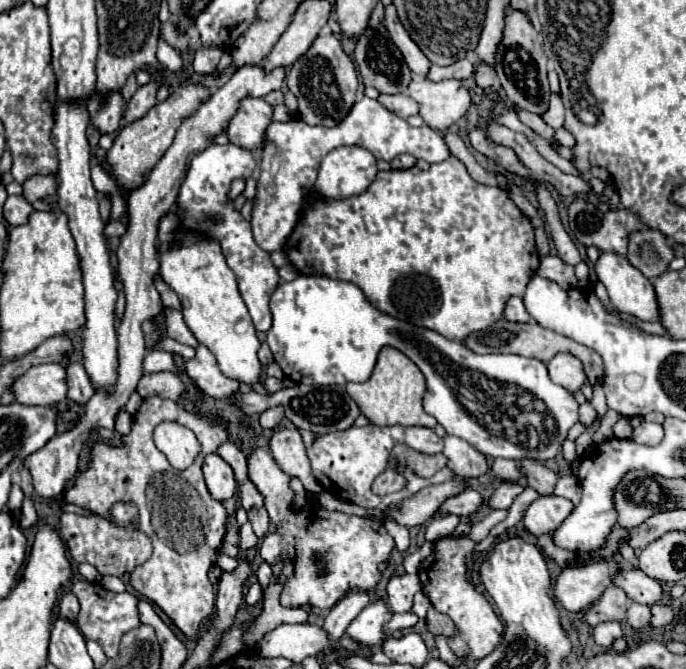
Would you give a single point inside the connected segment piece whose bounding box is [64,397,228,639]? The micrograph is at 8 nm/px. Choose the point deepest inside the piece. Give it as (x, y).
(175, 510)

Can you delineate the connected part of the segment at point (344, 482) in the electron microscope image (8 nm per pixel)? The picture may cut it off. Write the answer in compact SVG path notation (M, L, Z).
M366 425L366 427L350 427L346 431L328 433L322 435L318 441L308 447L308 457L312 463L312 471L324 491L334 495L340 501L350 501L360 507L378 507L386 509L382 499L374 499L374 493L370 491L372 481L386 469L390 451L394 445L404 443L410 449L426 455L442 453L444 441L428 427L378 427L378 425Z

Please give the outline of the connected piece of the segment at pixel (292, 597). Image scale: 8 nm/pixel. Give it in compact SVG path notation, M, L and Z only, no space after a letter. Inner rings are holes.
M266 449L252 451L252 455L248 459L248 477L262 493L264 507L268 509L270 521L276 527L276 533L268 533L262 539L260 557L268 565L274 565L278 559L282 559L282 563L284 563L282 575L274 577L274 583L282 585L282 593L280 593L282 607L310 605L310 607L326 609L326 607L334 607L334 603L338 603L338 599L342 599L342 595L346 595L352 589L364 589L364 591L376 589L376 585L380 583L378 565L388 561L394 551L394 539L388 535L382 521L362 519L356 515L346 515L342 511L326 511L324 507L320 507L320 513L312 513L312 507L308 507L308 505L296 507L294 505L296 493L290 487L290 477L274 463L274 457L270 457L270 453Z

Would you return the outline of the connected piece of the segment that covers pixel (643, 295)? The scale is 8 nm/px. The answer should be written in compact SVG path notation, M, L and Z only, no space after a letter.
M602 253L602 257L596 263L596 275L600 283L606 287L608 297L618 311L634 315L640 321L660 321L660 305L652 281L644 277L636 267L632 267L626 257L616 253Z

